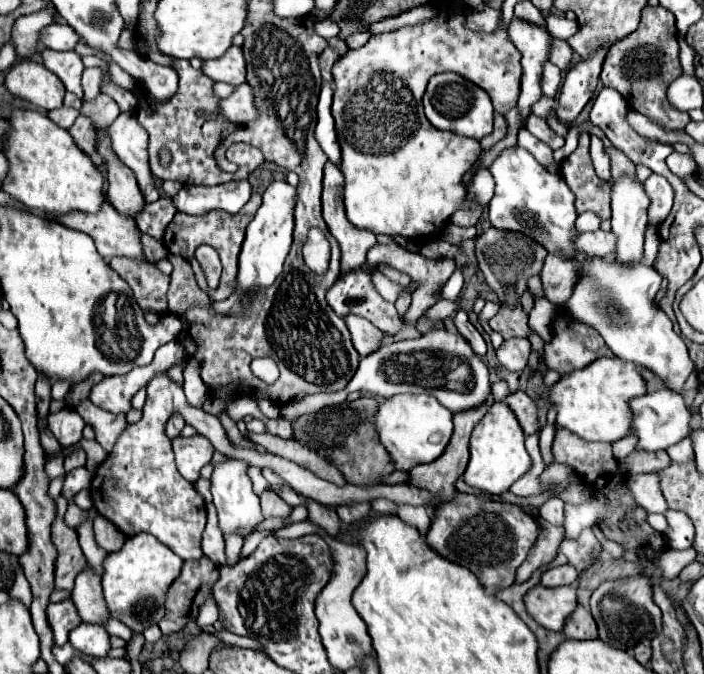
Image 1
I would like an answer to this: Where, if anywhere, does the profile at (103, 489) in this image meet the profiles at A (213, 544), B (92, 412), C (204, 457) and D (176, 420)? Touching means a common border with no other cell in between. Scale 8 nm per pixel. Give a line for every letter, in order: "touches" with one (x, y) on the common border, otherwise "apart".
A: touches (203, 530)
B: touches (118, 439)
C: touches (176, 465)
D: touches (167, 420)

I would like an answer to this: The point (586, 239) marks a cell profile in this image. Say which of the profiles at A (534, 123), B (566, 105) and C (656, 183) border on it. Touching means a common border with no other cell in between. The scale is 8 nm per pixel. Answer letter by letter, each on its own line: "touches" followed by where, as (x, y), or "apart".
A: apart
B: apart
C: apart

